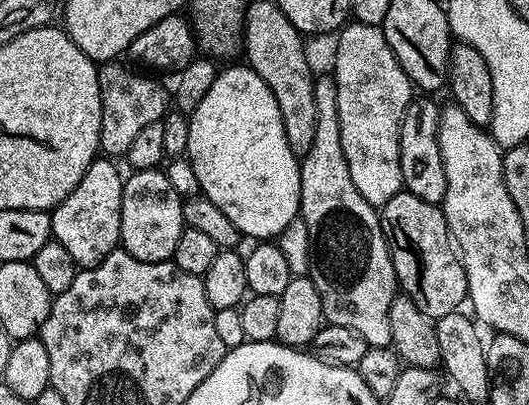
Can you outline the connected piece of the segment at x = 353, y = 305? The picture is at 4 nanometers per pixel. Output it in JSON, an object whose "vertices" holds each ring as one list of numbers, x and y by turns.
{"vertices":[[319,76,314,83,314,94,316,136,312,138,312,147,308,155,300,161,300,217,307,224,311,244,308,276,312,283,316,283,316,291,320,291,322,316,329,324,356,331,356,335,360,335,360,339,364,339,367,346,389,346,392,327,388,323,388,311,400,286,390,258,390,247,386,244,386,236,382,234,380,213,375,206,366,202,360,191,356,191,356,183,352,183,352,175,348,175,344,147,340,147,340,115,333,76]]}

